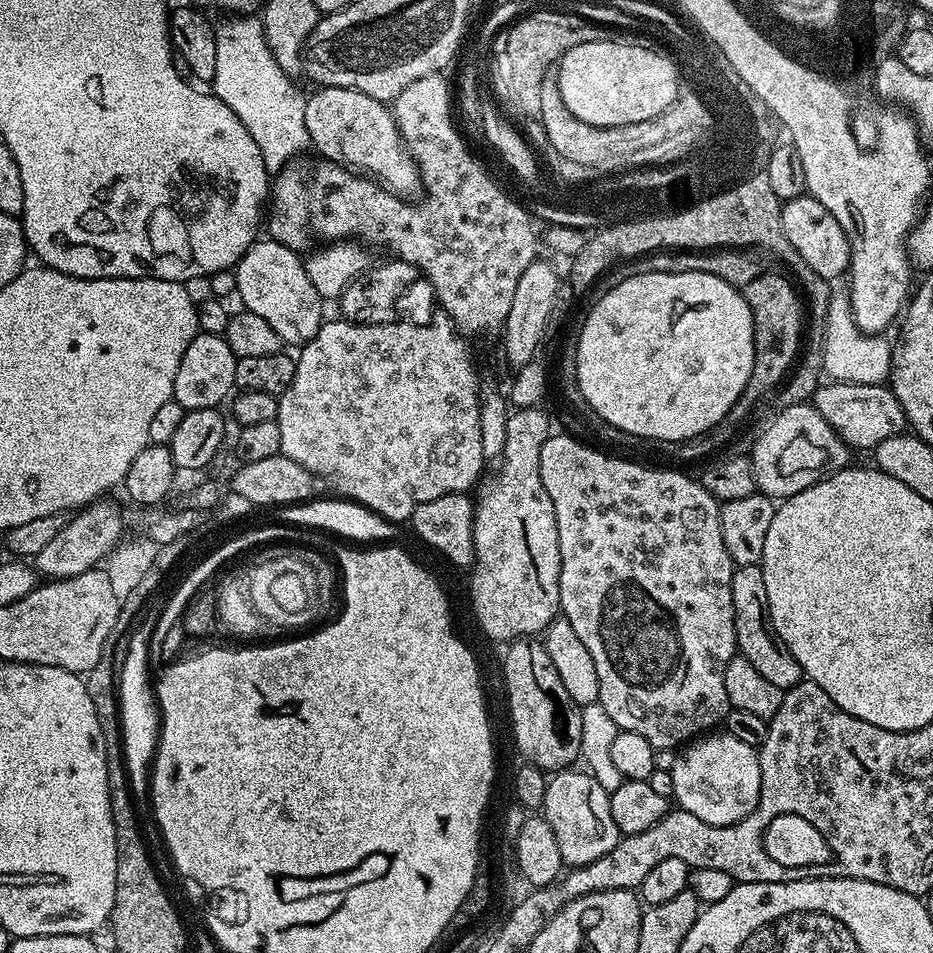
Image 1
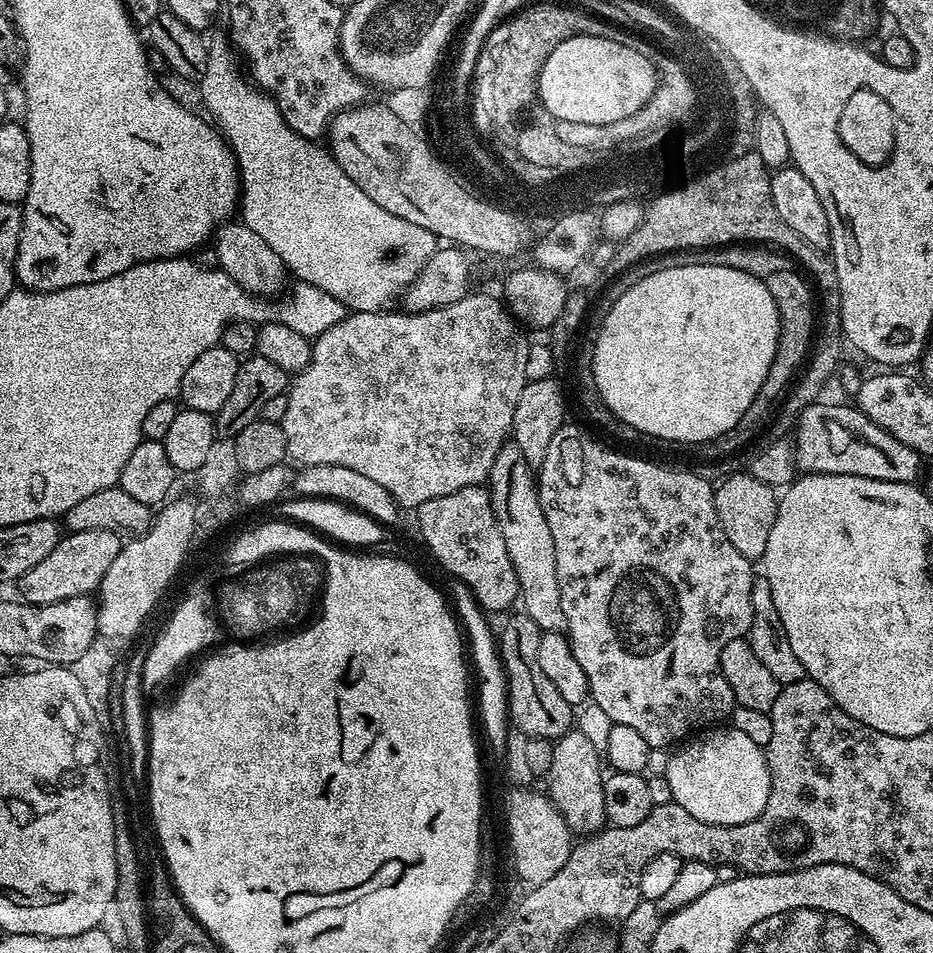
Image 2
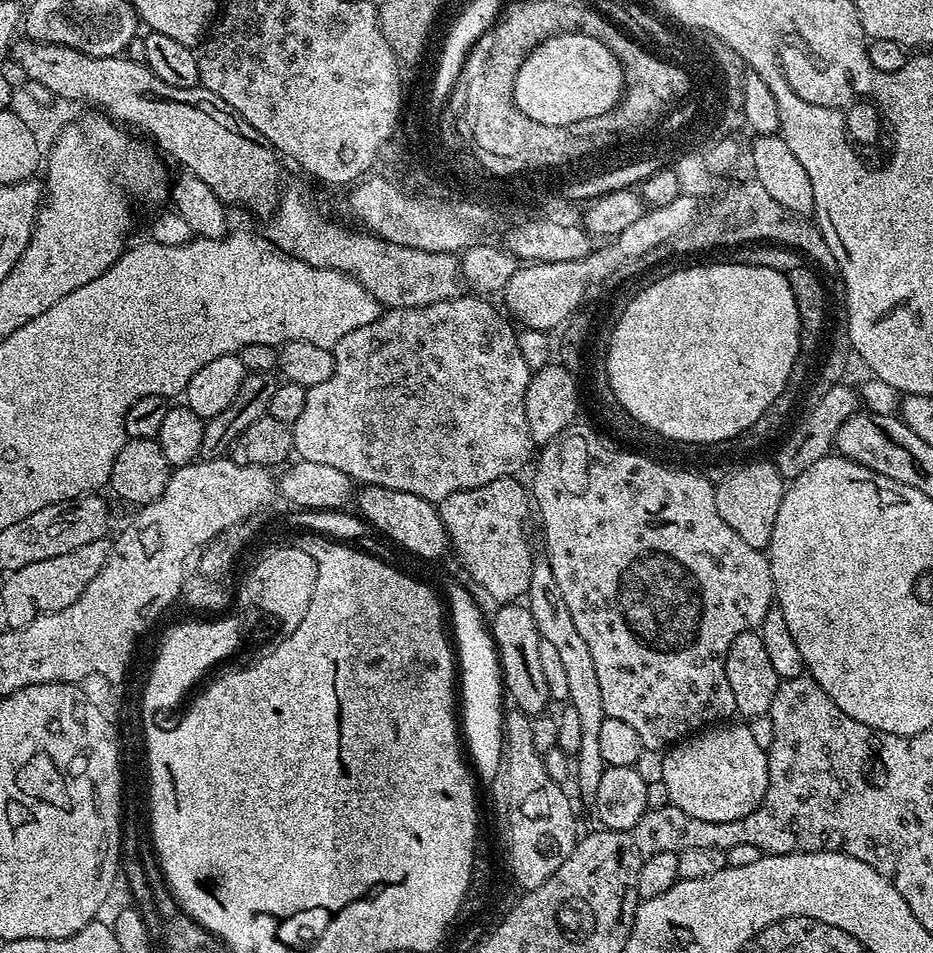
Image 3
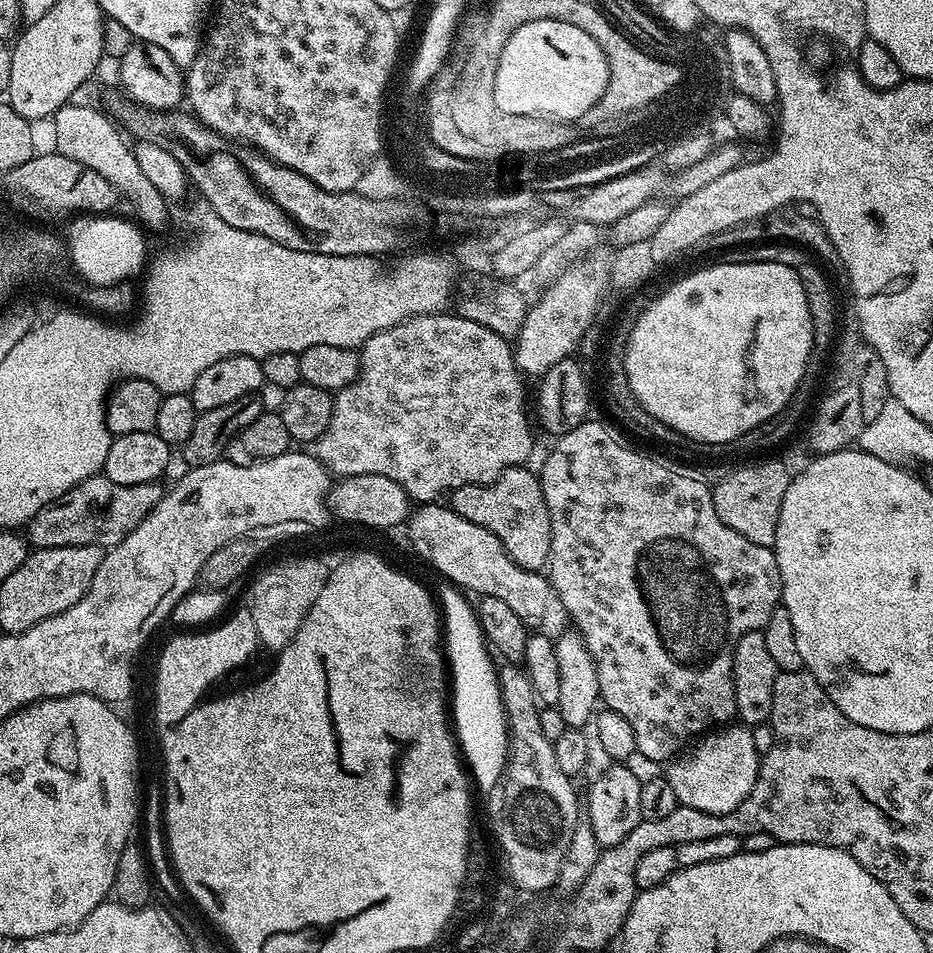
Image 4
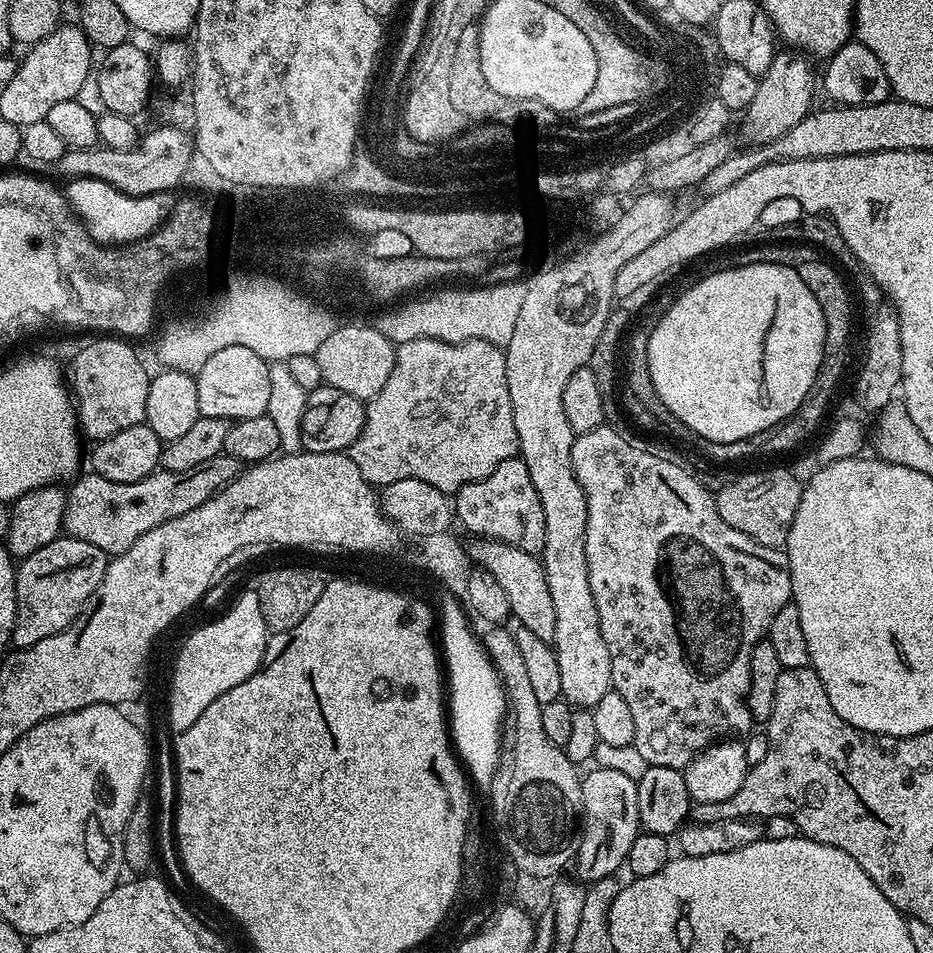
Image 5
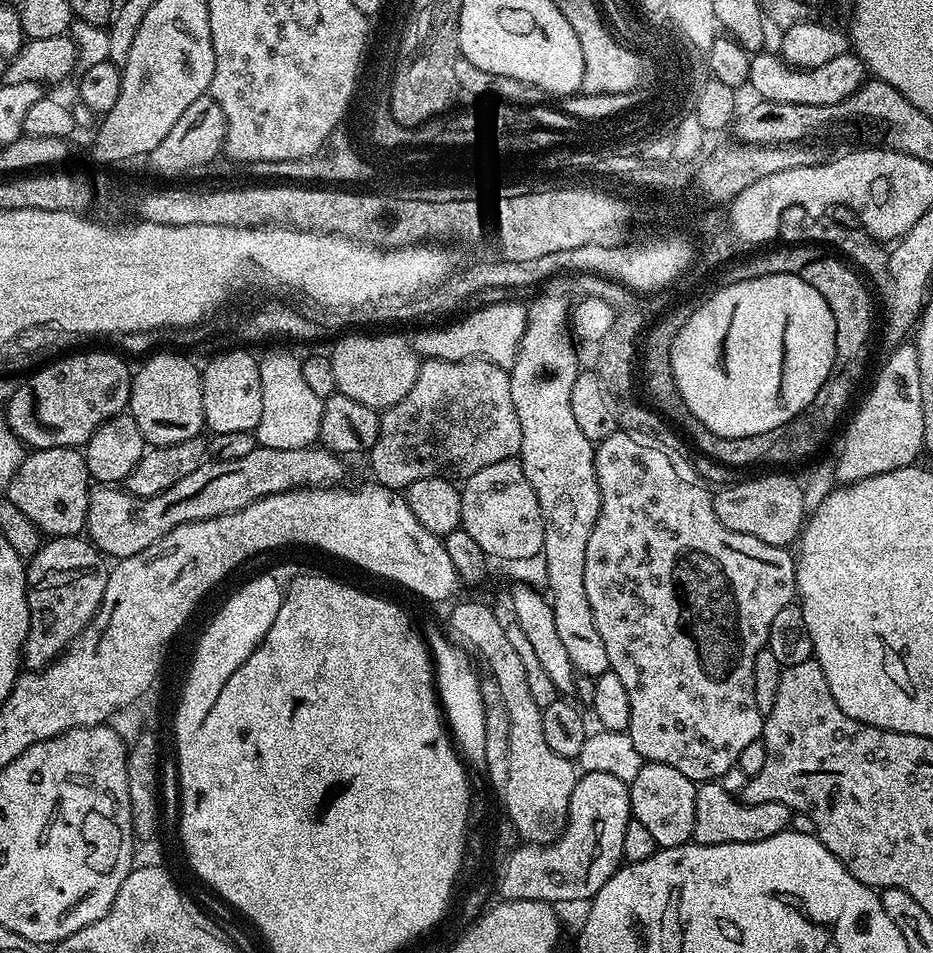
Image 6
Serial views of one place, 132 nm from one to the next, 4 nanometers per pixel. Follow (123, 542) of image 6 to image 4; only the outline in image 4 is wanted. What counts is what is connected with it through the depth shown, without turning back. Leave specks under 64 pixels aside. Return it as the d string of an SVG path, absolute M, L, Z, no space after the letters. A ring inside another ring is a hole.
M103 474L86 478L78 486L52 504L46 505L26 525L26 539L33 549L61 548L62 546L86 546L98 544L107 550L126 534L130 534L158 506L164 497L165 485L160 482L138 486L118 486Z

